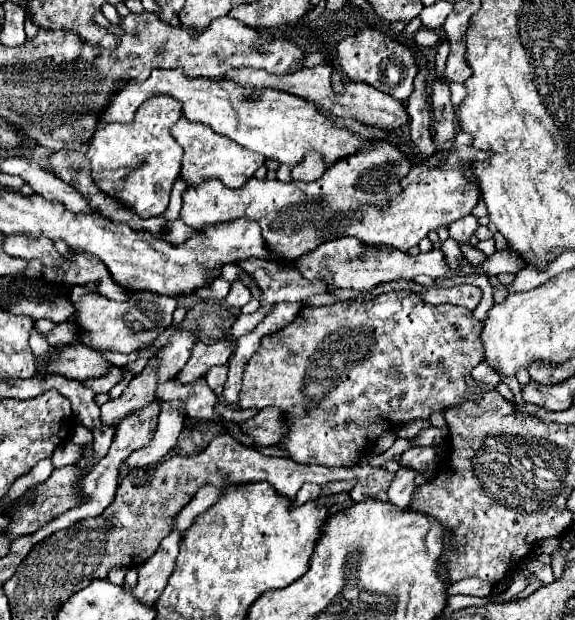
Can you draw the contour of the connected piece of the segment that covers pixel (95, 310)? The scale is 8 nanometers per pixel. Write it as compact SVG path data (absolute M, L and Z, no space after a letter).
M94 284L72 286L70 300L78 308L76 322L86 330L84 340L88 344L94 344L106 350L118 350L122 354L130 354L134 350L140 350L152 344L152 340L156 340L156 336L160 336L164 328L172 326L172 312L176 308L176 300L172 296L162 296L148 290L136 292L136 300L130 298L126 302L114 302L98 294Z

